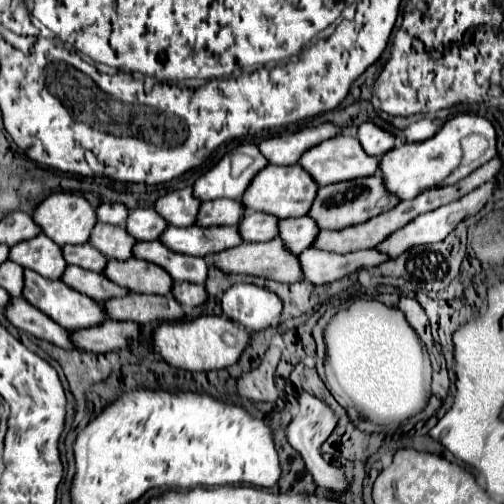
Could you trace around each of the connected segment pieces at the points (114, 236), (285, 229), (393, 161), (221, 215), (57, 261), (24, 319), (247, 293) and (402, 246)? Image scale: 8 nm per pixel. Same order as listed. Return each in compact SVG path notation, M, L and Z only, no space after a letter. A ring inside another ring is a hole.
M96 223L90 233L90 245L94 245L108 259L130 259L134 239L124 227L110 227L106 223Z
M298 217L298 219L280 219L278 221L278 237L282 243L286 243L288 251L298 251L308 249L318 235L318 227L312 219L308 217Z
M458 115L458 117L448 119L432 139L422 141L422 143L404 143L388 151L380 159L380 173L382 173L382 181L386 183L386 189L390 191L390 195L398 195L400 201L408 201L408 199L418 197L422 191L458 183L472 171L476 171L480 165L490 161L494 155L496 155L496 131L492 123L478 115ZM464 137L478 137L484 141L482 155L478 155L478 159L470 163L462 163L460 159Z
M214 199L200 205L196 225L216 227L216 225L234 225L242 219L244 209L240 201L232 199Z
M44 233L10 247L10 261L18 263L20 267L28 267L48 279L60 279L66 267L62 249Z
M12 297L12 301L4 309L4 315L16 329L20 329L24 333L30 333L38 339L50 341L62 349L76 349L70 343L66 329L56 325L48 315L44 315L42 311L38 311L36 307L26 303L22 297Z
M236 283L222 295L224 299L224 317L242 325L244 329L266 329L280 317L282 301L278 295L250 285L250 283Z
M488 181L488 183L484 183L482 187L470 191L468 195L464 195L462 199L458 199L458 201L454 201L454 203L448 203L448 205L442 205L442 207L438 207L438 211L428 211L426 215L420 215L418 219L412 219L406 227L394 231L394 235L390 235L390 239L384 239L384 241L378 245L378 251L380 251L380 253L386 253L390 259L396 259L400 253L404 253L406 249L410 249L410 247L414 247L414 245L424 245L424 243L442 241L462 219L466 219L466 217L478 213L478 211L486 205L486 201L490 199L490 195L494 193L494 185L496 185L494 181Z

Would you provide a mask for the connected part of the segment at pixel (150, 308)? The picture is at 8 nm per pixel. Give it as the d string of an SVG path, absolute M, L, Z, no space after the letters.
M128 293L118 299L102 303L106 317L116 321L134 321L146 325L150 321L176 321L182 319L182 307L172 295L138 295Z

